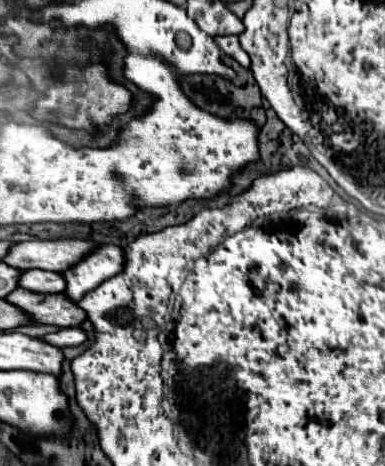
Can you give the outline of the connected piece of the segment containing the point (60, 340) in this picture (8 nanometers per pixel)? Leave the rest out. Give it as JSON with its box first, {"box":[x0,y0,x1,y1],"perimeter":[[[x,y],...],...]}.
{"box":[44,327,86,347],"perimeter":[[[64,327],[64,329],[58,329],[56,333],[44,335],[44,339],[56,347],[76,347],[86,341],[86,333],[80,327],[68,327],[68,329]]]}

